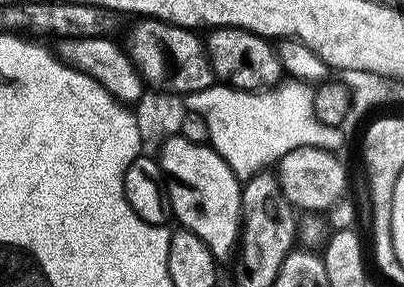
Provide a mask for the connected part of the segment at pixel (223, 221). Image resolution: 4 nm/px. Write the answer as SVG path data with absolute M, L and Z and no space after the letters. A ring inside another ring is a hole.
M177 134L169 136L162 142L156 153L158 153L158 164L162 167L163 174L166 175L164 191L168 197L168 208L173 219L175 216L181 227L196 234L196 238L200 238L204 242L204 246L208 246L208 250L212 250L215 261L223 262L222 260L228 259L230 255L233 257L244 223L242 219L243 181L239 180L235 172L228 166L228 162L224 162L224 158L220 158L218 151L211 148L209 143L188 142L188 138Z

